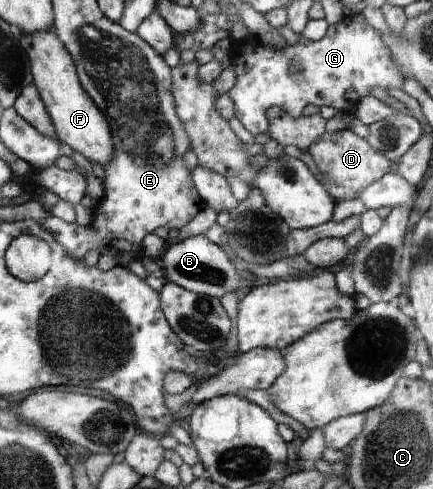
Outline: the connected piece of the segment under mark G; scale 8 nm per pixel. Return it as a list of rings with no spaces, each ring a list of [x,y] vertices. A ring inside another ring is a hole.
[[[346,18],[329,25],[327,33],[317,41],[308,40],[301,33],[296,43],[284,41],[281,47],[275,47],[247,36],[232,39],[228,48],[237,81],[227,93],[234,99],[238,120],[254,137],[262,132],[268,134],[266,111],[270,107],[281,108],[294,118],[302,115],[307,105],[332,106],[338,113],[354,114],[362,98],[370,96],[373,87],[402,89],[404,84],[399,64],[381,32],[365,18]],[[293,60],[300,64],[301,74],[288,72]]]

